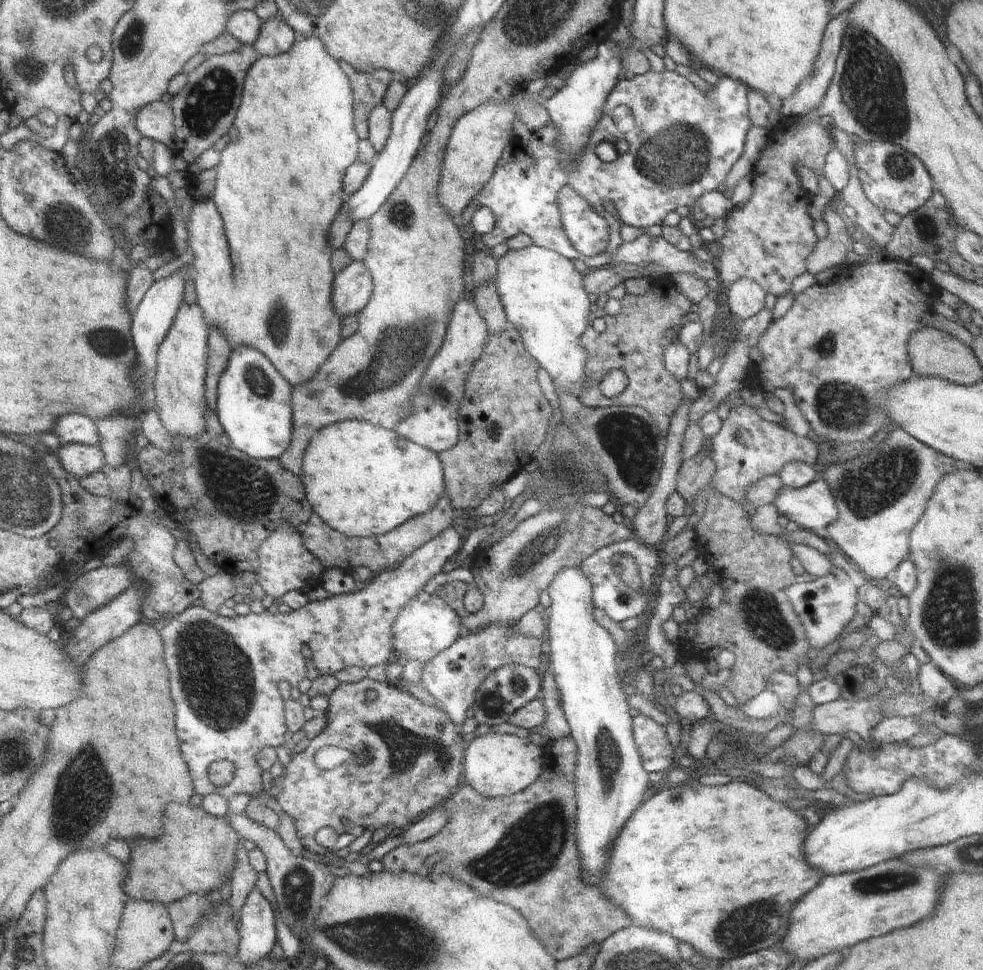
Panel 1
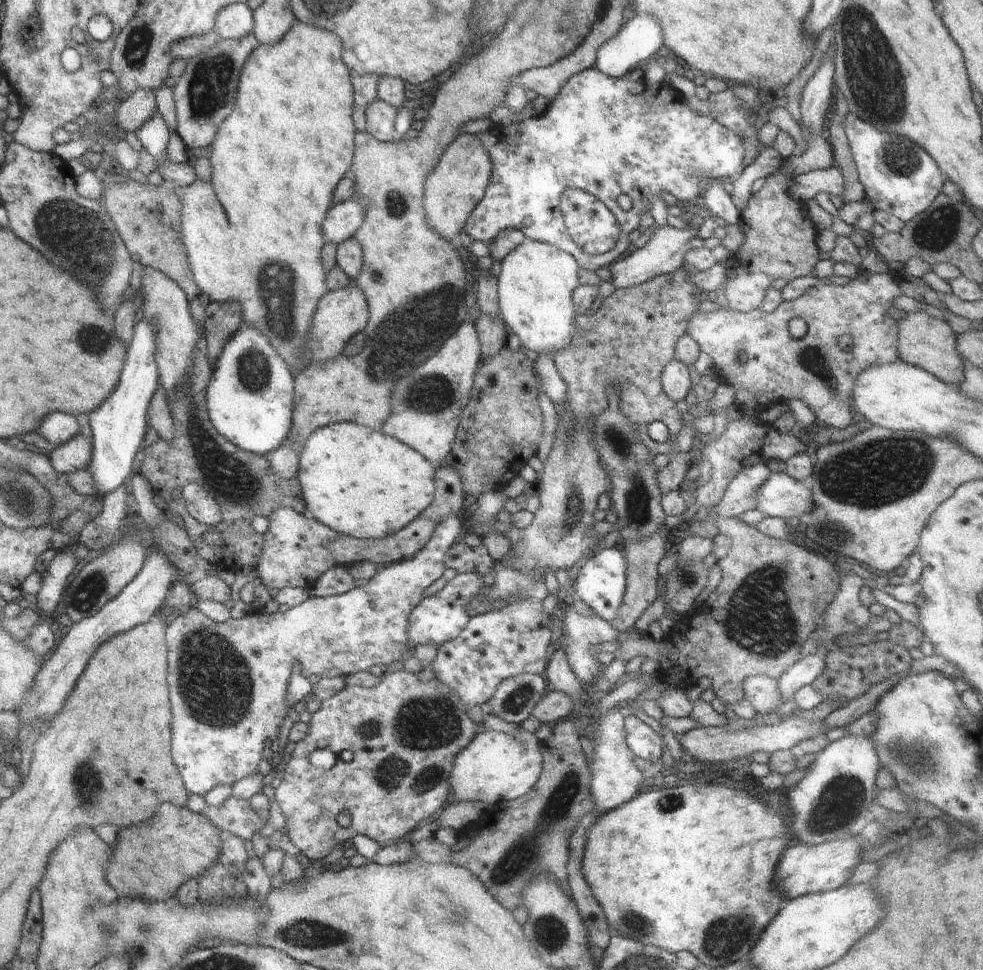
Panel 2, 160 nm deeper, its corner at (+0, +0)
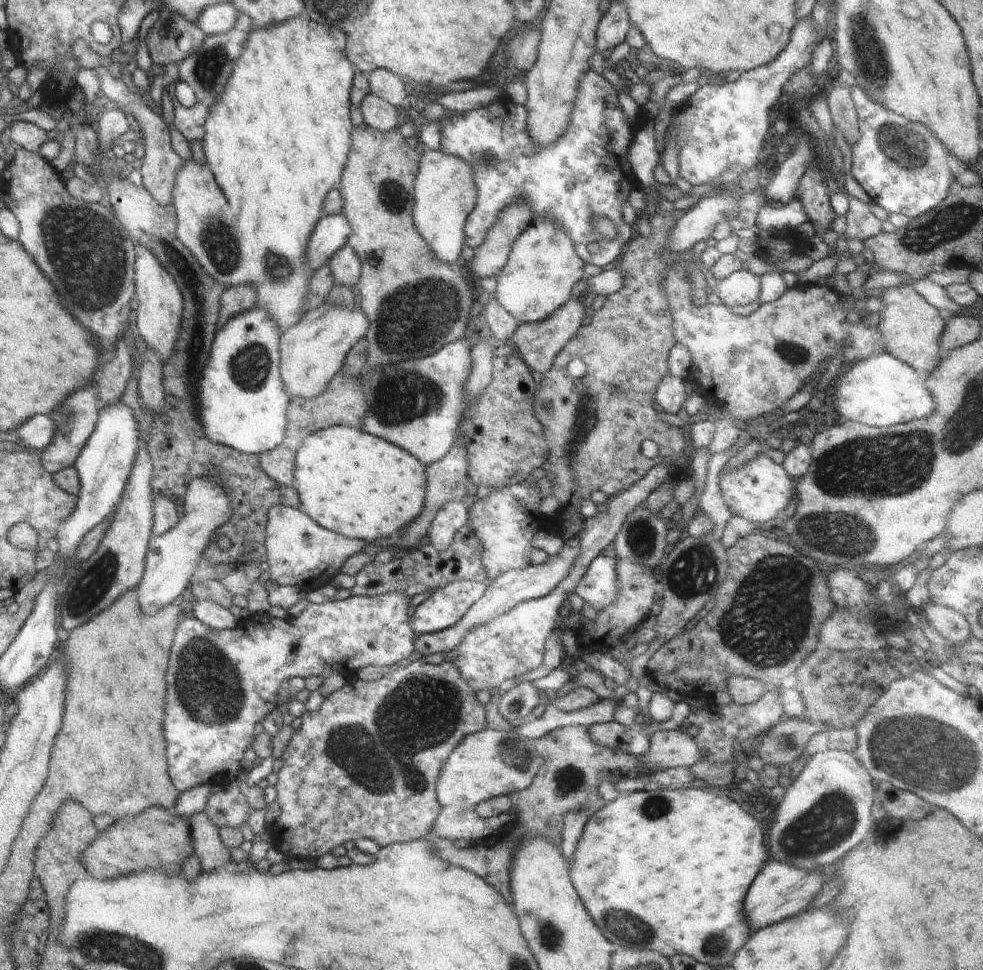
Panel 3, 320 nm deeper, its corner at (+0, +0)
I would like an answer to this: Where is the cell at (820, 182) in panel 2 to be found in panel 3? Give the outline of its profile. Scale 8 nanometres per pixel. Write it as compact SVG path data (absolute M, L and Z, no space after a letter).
M848 196L849 209L843 216L846 220L844 239L857 238L866 240L881 234L881 221L870 212L869 207L861 200Z

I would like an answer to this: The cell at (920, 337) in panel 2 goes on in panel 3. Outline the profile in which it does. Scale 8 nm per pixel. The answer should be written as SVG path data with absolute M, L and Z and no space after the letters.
M912 286L884 289L880 298L884 302L884 307L880 311L878 328L882 330L882 336L886 340L886 352L914 370L934 370L936 362L940 362L942 358L940 334L946 328L939 310L928 304Z

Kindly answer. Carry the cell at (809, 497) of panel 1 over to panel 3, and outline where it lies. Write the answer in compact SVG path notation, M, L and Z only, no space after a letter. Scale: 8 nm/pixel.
M764 451L758 454L756 458L752 458L746 464L736 468L736 470L720 473L718 484L722 491L723 501L733 516L738 516L745 521L756 522L762 527L775 526L778 516L783 514L792 498L796 497L795 481L791 479L788 472L781 465L773 462Z

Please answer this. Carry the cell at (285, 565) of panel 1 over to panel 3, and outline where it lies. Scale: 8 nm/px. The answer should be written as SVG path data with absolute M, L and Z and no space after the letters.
M283 505L271 507L267 514L265 534L265 568L270 570L269 582L295 585L304 592L332 582L346 560L363 552L367 546L364 540L352 539L322 528L300 508Z

